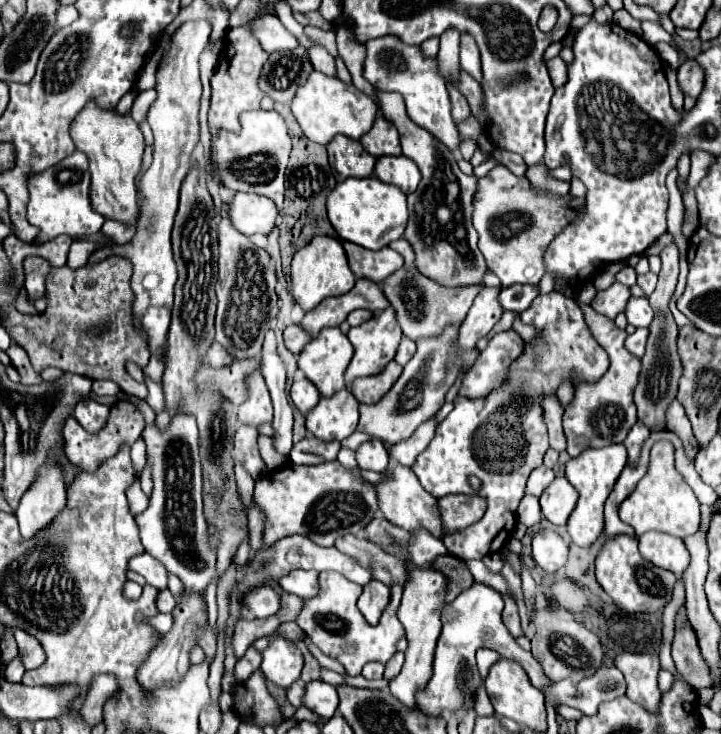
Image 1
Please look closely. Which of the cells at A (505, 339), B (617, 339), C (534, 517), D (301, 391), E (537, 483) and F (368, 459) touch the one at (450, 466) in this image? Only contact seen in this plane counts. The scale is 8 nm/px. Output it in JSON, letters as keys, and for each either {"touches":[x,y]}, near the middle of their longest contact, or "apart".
{"A":{"touches":[501,382]},"B":{"touches":[598,344]},"C":{"touches":[517,508]},"D":"apart","E":{"touches":[528,478]},"F":"apart"}

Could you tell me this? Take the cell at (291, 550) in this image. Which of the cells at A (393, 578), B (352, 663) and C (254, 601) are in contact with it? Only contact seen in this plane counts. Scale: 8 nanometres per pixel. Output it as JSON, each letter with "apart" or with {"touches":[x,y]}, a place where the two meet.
{"A":{"touches":[357,559]},"B":{"touches":[342,575]},"C":{"touches":[246,593]}}

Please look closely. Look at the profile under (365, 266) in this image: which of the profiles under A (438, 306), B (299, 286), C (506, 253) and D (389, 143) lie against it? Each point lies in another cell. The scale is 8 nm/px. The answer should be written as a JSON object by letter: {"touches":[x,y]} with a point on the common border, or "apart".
{"A":{"touches":[391,274]},"B":{"touches":[347,261]},"C":"apart","D":"apart"}

